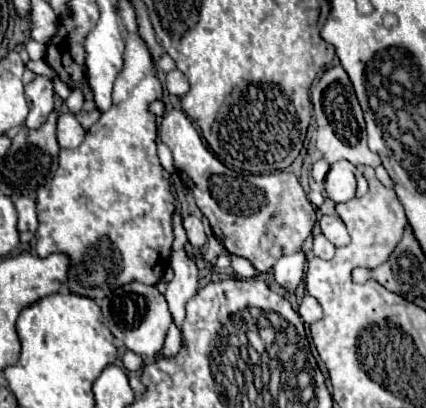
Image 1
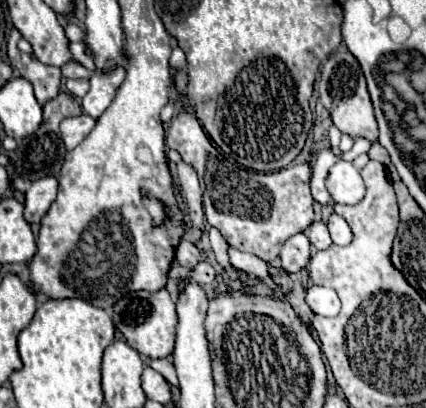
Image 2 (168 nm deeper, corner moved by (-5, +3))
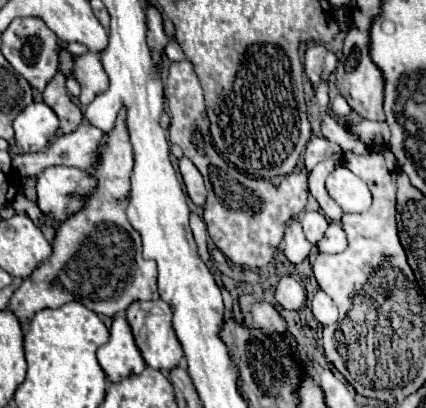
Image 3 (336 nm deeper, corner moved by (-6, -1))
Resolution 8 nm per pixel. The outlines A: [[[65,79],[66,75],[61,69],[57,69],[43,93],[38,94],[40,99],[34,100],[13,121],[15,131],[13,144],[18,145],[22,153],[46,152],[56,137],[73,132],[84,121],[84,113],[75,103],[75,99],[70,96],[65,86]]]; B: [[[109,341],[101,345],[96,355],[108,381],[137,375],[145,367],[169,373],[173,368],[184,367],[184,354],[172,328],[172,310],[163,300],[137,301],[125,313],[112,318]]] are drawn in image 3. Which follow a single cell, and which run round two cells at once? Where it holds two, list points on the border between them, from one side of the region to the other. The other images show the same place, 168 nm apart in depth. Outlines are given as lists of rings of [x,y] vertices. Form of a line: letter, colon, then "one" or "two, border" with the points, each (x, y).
A: two, border (39, 99), (56, 115), (59, 124), (55, 132), (56, 136)
B: two, border (125, 313), (133, 333), (134, 342), (146, 366)

